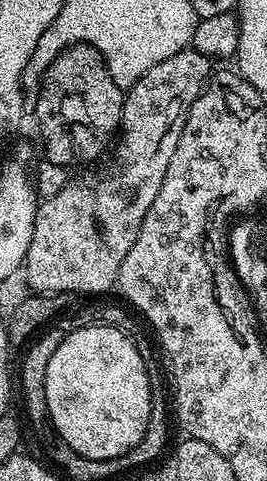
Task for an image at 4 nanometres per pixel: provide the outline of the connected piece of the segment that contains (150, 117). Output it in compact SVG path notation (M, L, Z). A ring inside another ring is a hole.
M188 47L165 59L165 63L149 67L149 71L145 71L145 75L141 75L137 83L126 90L123 98L123 123L119 126L117 140L109 156L84 168L87 169L84 173L79 173L76 177L74 174L67 185L57 191L57 195L40 200L33 239L29 243L25 262L28 290L36 294L75 295L103 293L106 289L116 288L121 263L125 255L129 255L129 247L133 247L137 231L141 231L141 223L149 207L153 207L153 199L157 199L157 191L161 191L161 183L165 179L165 171L169 171L173 151L177 151L185 119L212 76L211 65L212 58Z

